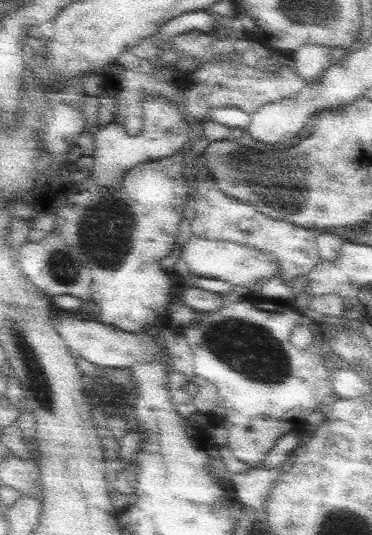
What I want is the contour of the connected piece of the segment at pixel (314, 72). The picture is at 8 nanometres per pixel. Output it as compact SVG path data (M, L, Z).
M305 46L297 50L292 59L295 69L301 73L306 83L313 83L323 77L324 71L332 62L332 49L329 46Z

